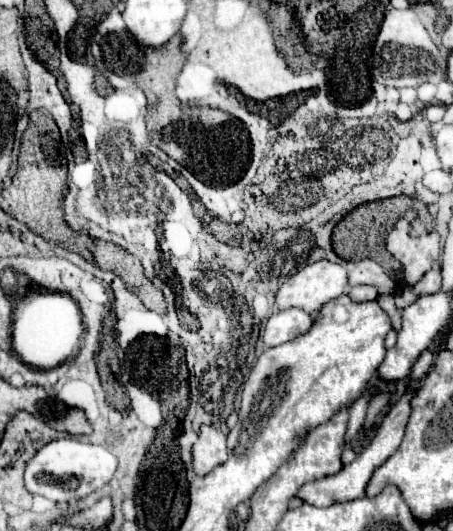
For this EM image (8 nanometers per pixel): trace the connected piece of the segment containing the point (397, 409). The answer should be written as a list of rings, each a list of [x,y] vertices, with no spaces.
[[[406,391],[400,397],[400,401],[388,411],[388,415],[384,417],[382,425],[378,427],[376,437],[370,441],[370,445],[350,465],[344,465],[336,475],[328,475],[324,479],[306,483],[304,487],[300,487],[300,491],[296,493],[296,497],[302,499],[302,501],[306,501],[308,505],[314,505],[314,507],[330,507],[332,503],[342,503],[342,501],[352,501],[352,499],[364,497],[366,483],[370,481],[374,469],[378,469],[400,447],[400,441],[404,437],[404,429],[406,429],[406,423],[408,423],[408,415],[410,415],[410,399],[412,397],[414,397],[412,391]]]

